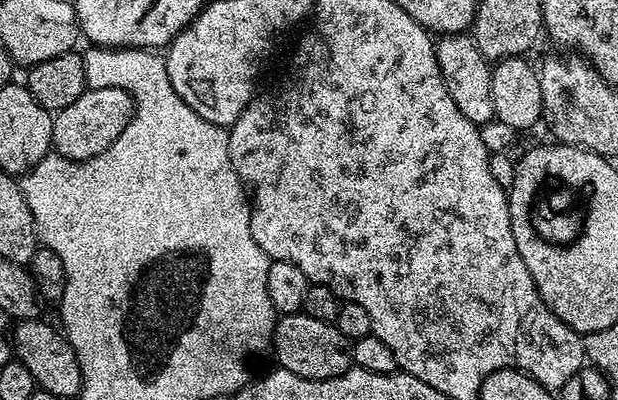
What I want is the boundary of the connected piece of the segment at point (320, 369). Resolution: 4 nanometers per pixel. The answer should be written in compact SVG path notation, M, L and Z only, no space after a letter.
M288 313L279 316L274 322L274 339L272 354L279 366L292 375L300 375L304 379L332 379L344 375L350 368L351 342L331 322L312 319L307 313Z

